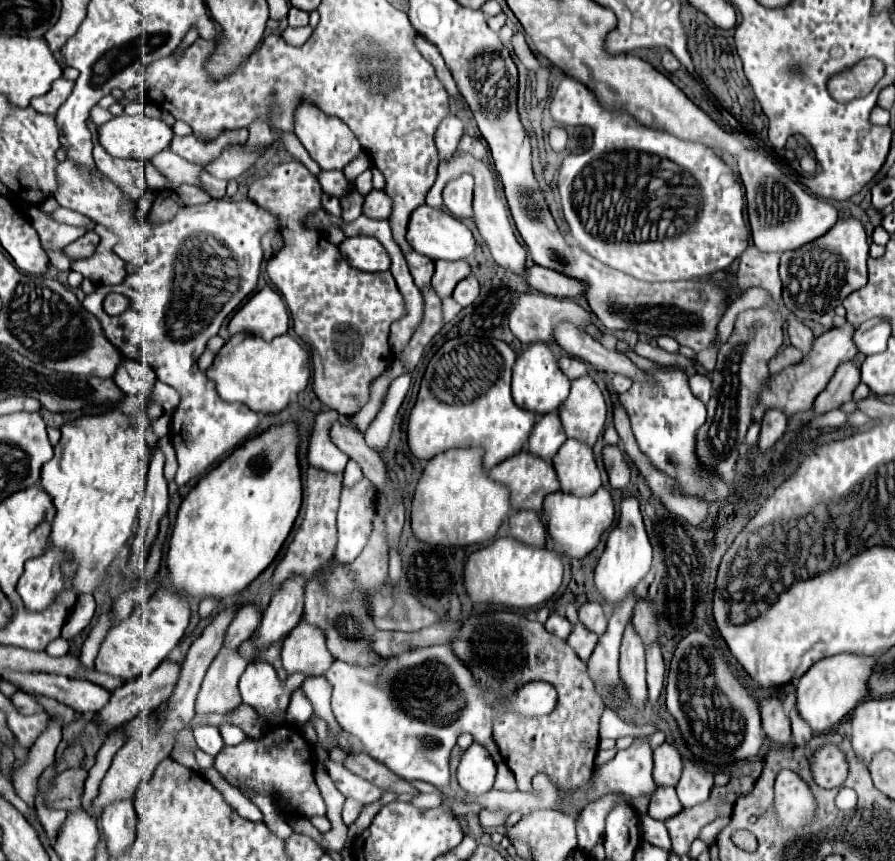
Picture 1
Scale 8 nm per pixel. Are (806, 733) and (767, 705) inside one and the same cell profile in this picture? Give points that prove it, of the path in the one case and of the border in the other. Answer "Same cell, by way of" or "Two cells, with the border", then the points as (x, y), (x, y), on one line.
Two cells, with the border (789, 716), (791, 720), (792, 744)

